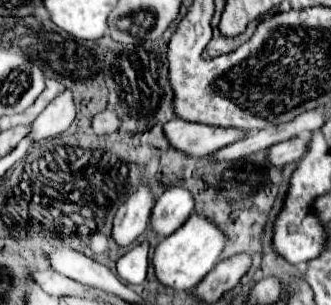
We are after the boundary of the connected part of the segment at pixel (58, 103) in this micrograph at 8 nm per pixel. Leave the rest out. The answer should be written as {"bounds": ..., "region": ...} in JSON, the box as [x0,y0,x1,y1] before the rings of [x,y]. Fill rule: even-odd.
{"bounds":[32,89,76,141],"region":[[[66,89],[62,95],[50,101],[50,105],[38,115],[38,119],[32,123],[32,137],[34,141],[46,139],[46,137],[56,137],[64,133],[76,117],[76,105],[72,91]]]}

